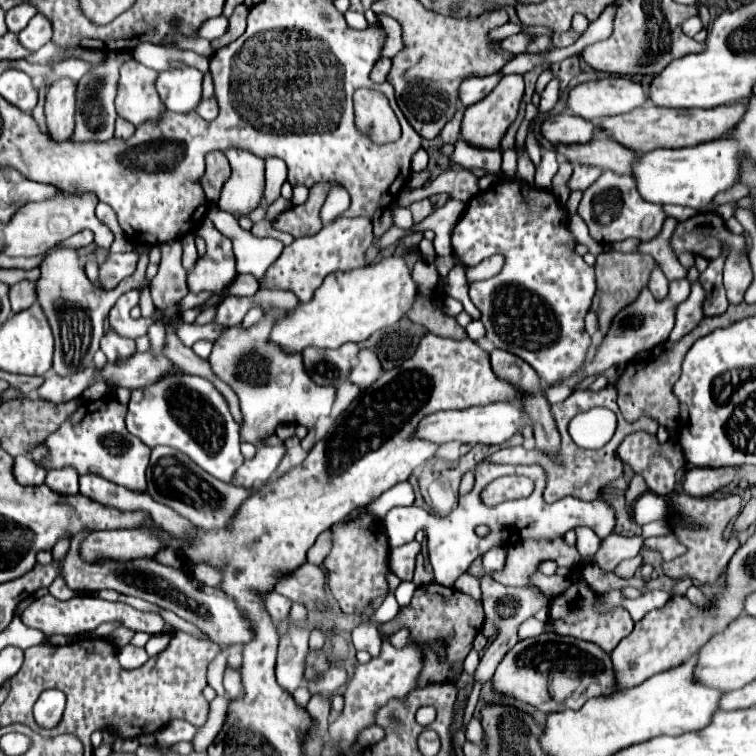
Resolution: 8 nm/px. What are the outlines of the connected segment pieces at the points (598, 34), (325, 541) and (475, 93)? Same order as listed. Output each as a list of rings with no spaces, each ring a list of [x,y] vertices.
[[[617,2],[609,4],[609,6],[603,10],[603,14],[599,16],[599,20],[597,20],[597,22],[591,22],[591,24],[589,24],[589,30],[587,30],[573,46],[567,48],[569,56],[579,54],[579,52],[581,52],[585,46],[589,46],[589,44],[595,44],[595,42],[599,42],[599,40],[609,38],[611,32],[613,32],[613,18],[615,18],[615,12],[617,12]]]
[[[327,530],[327,532],[323,532],[323,534],[317,538],[317,542],[309,548],[309,552],[307,552],[307,562],[319,566],[319,564],[323,562],[323,558],[327,556],[329,548],[331,548],[331,542],[329,542],[329,530]]]
[[[491,74],[485,78],[467,78],[463,80],[463,84],[459,86],[459,104],[461,106],[471,106],[479,100],[483,100],[499,82],[499,74]]]

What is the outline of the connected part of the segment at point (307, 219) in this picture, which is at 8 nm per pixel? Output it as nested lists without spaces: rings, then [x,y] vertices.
[[[321,182],[321,184],[313,186],[309,190],[307,202],[281,212],[273,220],[273,228],[281,230],[281,232],[289,232],[293,238],[317,234],[323,228],[319,212],[321,212],[321,206],[323,206],[325,198],[327,198],[327,190],[329,190],[327,182]]]

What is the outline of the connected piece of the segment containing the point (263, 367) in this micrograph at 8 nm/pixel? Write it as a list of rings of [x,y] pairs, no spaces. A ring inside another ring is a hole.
[[[271,308],[251,328],[225,328],[223,334],[215,340],[213,352],[209,356],[209,364],[215,376],[229,384],[239,396],[241,412],[245,418],[241,438],[255,444],[257,448],[263,446],[261,438],[265,434],[273,434],[279,424],[287,422],[313,426],[319,416],[329,416],[335,402],[335,386],[317,386],[313,380],[309,380],[301,362],[301,354],[287,354],[279,344],[269,340],[277,320],[285,318],[287,314],[289,310]]]

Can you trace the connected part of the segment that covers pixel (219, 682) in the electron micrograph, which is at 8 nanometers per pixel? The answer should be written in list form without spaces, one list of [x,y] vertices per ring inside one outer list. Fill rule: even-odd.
[[[221,648],[221,656],[217,656],[217,658],[213,660],[213,664],[209,664],[209,670],[207,670],[207,682],[209,682],[211,688],[215,688],[215,692],[217,692],[219,696],[225,696],[223,672],[225,672],[227,654],[229,654],[229,650],[227,650],[227,648]]]

